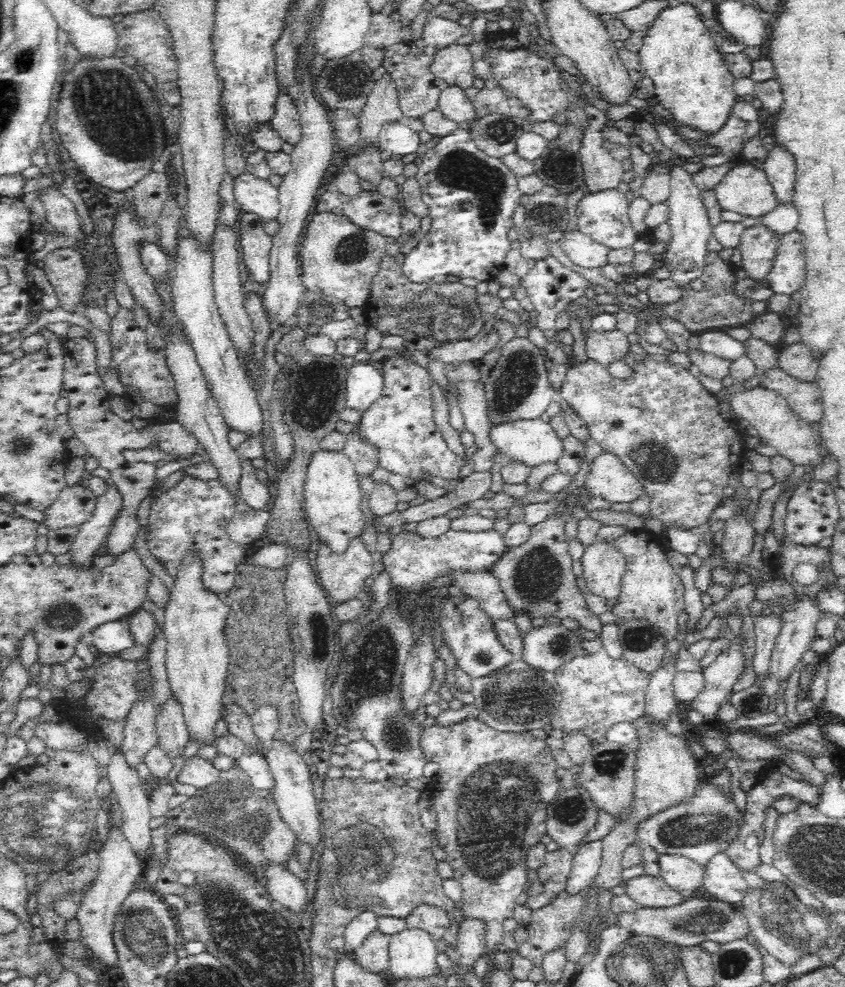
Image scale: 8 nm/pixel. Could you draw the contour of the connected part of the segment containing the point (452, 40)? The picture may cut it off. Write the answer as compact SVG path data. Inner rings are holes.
M431 13L426 17L422 37L426 45L440 50L456 44L458 38L466 34L470 34L470 27L461 26L458 21Z

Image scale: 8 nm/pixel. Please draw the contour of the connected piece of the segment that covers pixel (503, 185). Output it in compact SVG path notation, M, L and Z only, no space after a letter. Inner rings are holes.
M458 128L441 137L435 148L417 160L415 179L420 183L422 198L428 205L432 228L409 254L405 255L402 272L418 284L430 282L434 276L471 276L480 281L492 281L504 268L507 252L511 249L508 233L513 228L513 215L522 192L517 187L516 175L498 158L488 157L474 143L470 130Z

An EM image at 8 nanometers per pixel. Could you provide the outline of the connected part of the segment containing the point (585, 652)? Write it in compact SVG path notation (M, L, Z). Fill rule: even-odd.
M598 638L596 640L582 640L581 648L582 652L578 656L573 656L570 662L554 672L557 683L561 688L561 698L557 715L550 723L552 728L563 730L565 733L582 732L594 743L594 740L604 738L604 735L606 736L614 724L622 722L636 723L637 720L645 716L645 696L651 673L642 672L626 659L610 658L608 651L599 642Z

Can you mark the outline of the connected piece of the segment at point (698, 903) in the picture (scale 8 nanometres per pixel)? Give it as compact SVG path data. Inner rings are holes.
M689 896L682 904L670 908L641 907L636 912L617 915L617 925L629 930L633 935L651 936L678 947L693 947L704 941L714 941L719 945L735 940L744 940L751 932L749 924L738 908L720 900L706 900Z

